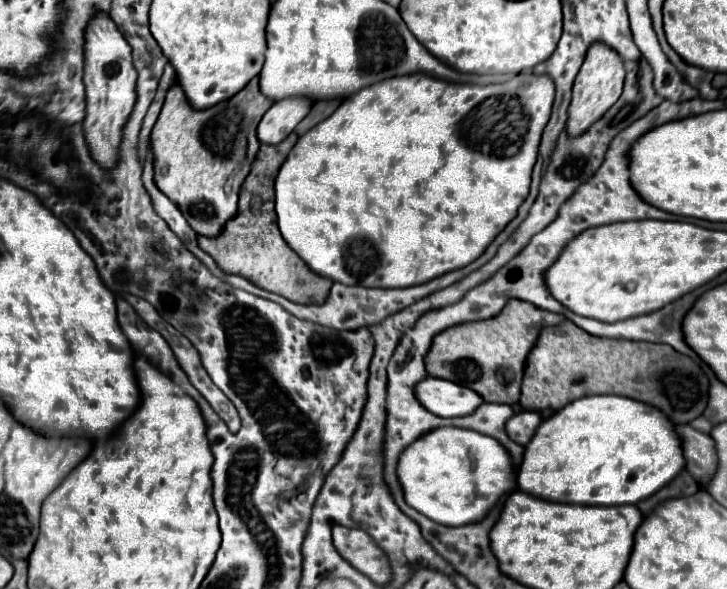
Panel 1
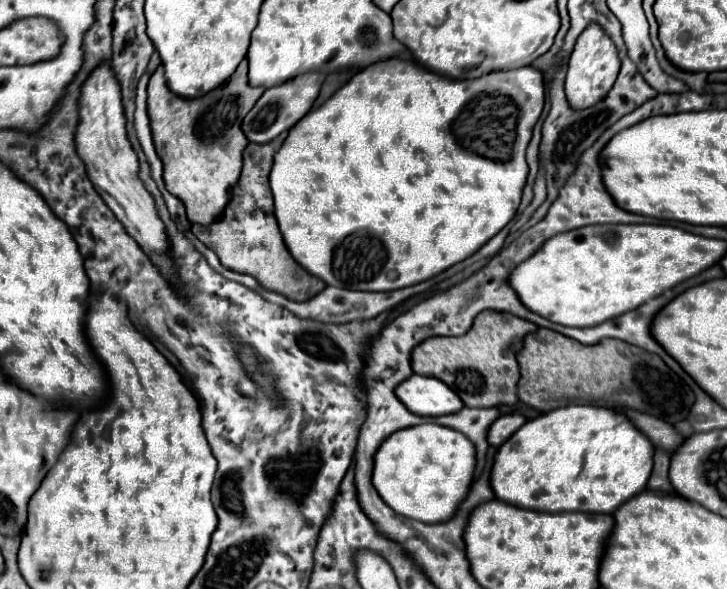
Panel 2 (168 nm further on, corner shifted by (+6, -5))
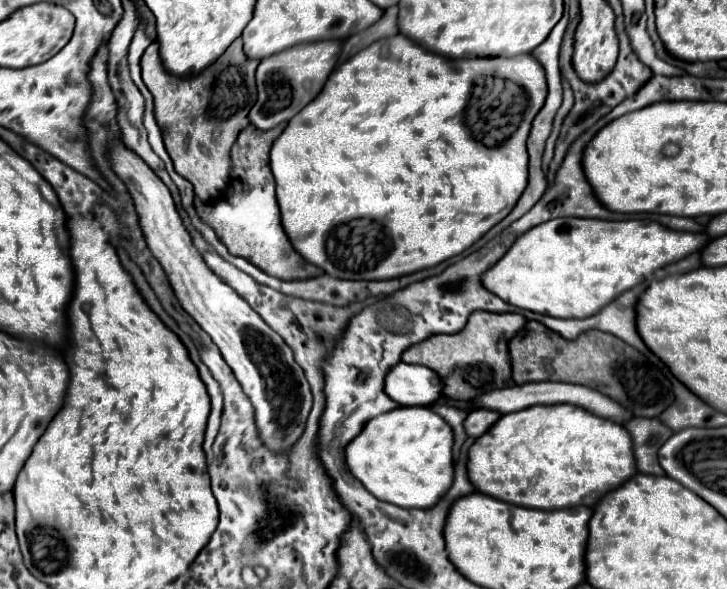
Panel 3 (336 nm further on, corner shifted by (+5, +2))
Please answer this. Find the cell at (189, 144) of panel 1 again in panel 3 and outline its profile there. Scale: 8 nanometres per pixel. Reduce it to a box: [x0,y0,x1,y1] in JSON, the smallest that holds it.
[141,38,259,200]

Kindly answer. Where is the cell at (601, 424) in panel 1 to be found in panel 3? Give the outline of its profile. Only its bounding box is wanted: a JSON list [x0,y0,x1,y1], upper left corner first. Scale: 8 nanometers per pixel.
[467,404,637,510]

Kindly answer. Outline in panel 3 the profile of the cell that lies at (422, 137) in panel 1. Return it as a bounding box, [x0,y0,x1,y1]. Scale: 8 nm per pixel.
[271,34,547,280]

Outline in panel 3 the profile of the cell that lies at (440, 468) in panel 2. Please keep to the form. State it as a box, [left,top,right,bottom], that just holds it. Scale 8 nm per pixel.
[345,406,453,508]

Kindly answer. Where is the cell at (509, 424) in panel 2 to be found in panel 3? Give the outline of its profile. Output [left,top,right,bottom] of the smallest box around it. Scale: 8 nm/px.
[463,410,501,438]

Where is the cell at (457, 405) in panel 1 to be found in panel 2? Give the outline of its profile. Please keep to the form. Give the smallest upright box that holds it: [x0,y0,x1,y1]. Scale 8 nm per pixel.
[396,375,464,417]

